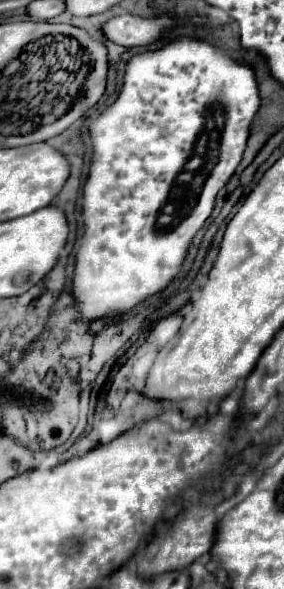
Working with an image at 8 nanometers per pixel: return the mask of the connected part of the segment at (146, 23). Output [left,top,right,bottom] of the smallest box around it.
[100,16,174,46]

